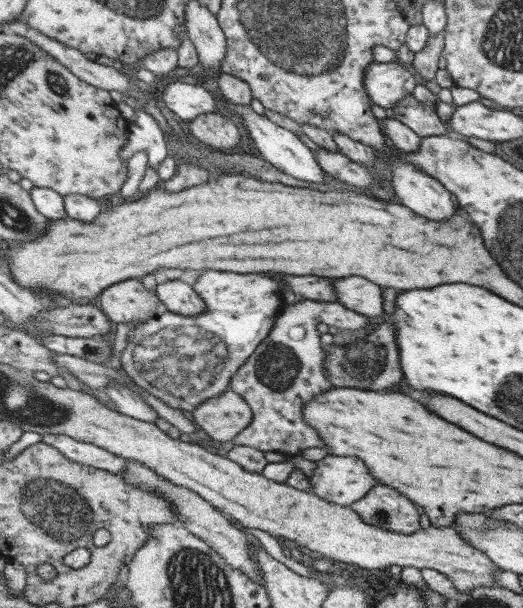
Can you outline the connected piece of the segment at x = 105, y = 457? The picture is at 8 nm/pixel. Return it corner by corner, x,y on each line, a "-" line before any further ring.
47,434
42,438
42,442
60,450
64,456
74,462
110,473
122,475
131,462
87,441
76,441
68,435

